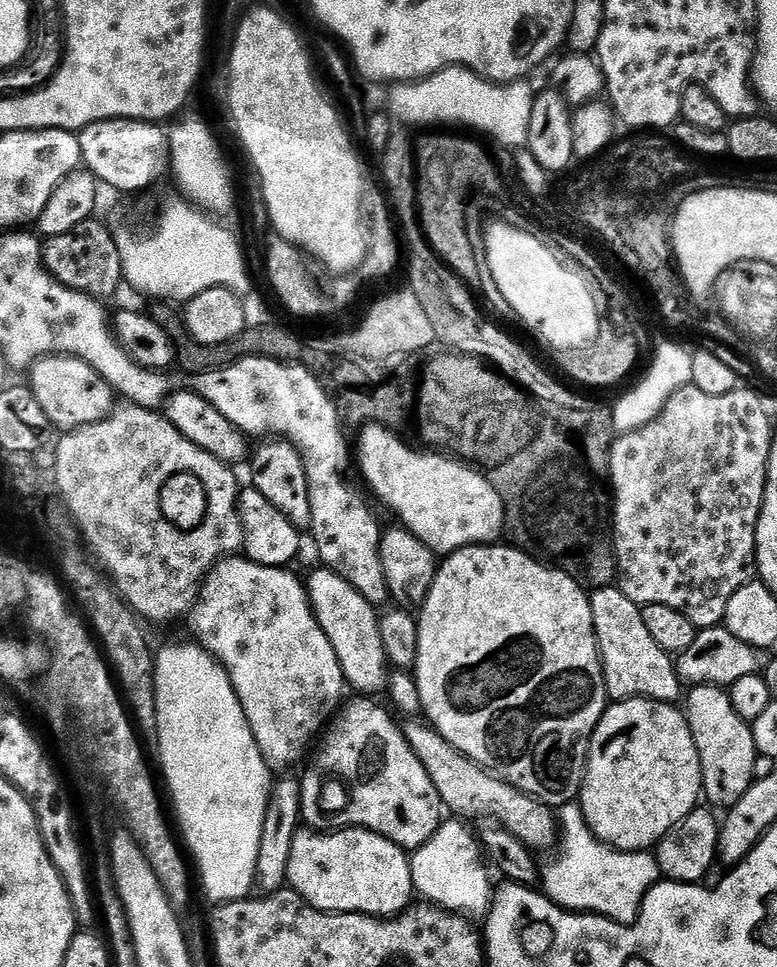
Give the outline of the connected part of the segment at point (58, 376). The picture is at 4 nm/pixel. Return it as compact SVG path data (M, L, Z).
M44 356L30 369L30 387L53 429L73 432L76 428L102 422L114 407L114 393L105 380L86 362L73 356Z

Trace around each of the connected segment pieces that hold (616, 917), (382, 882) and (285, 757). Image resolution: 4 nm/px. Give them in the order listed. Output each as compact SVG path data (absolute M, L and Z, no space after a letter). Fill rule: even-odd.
M579 803L563 805L558 812L558 851L542 868L542 891L559 908L605 916L621 926L636 923L646 894L661 879L660 867L651 851L622 852L604 844L588 828Z
M307 826L301 827L296 833L294 844L290 846L290 866L288 867L287 887L293 888L297 894L305 900L311 908L317 908L319 912L357 912L367 916L391 918L400 915L413 903L414 889L412 887L412 862L409 853L398 847L390 838L386 838L377 832L371 832L365 828L338 828L335 830L317 830Z
M247 558L232 559L221 559L220 563L208 573L202 585L202 602L197 603L196 607L188 613L186 623L192 627L192 632L196 635L193 636L195 643L199 644L201 648L205 648L226 670L234 690L238 694L238 702L242 702L246 722L250 722L250 730L258 742L258 750L264 761L268 763L269 769L288 768L291 764L296 764L303 758L304 751L308 747L310 747L309 749L313 747L314 741L325 731L326 725L341 707L342 701L345 699L344 692L346 693L342 666L338 662L338 654L334 654L334 646L330 646L330 638L326 638L326 634L322 634L322 626L318 626L316 615L312 612L312 604L308 601L307 587L302 583L301 577L299 580L294 573L288 572L292 570L287 567L271 568L270 566L255 564Z

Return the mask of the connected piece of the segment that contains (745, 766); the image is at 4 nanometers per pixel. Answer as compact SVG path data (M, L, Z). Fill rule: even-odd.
M697 684L689 692L692 693L688 696L686 715L702 766L702 796L709 805L727 810L736 805L746 790L750 790L754 780L754 762L758 753L752 725L734 714L727 691L717 684Z

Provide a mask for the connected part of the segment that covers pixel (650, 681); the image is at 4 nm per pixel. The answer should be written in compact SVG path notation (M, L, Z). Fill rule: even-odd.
M619 587L597 588L588 597L594 614L594 634L600 651L602 670L606 678L609 701L633 700L645 696L671 704L679 701L682 681L676 672L673 657L646 630L642 622L641 605L636 604Z

